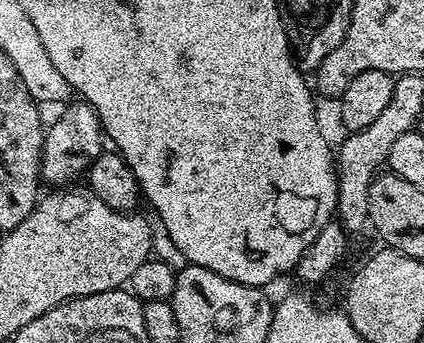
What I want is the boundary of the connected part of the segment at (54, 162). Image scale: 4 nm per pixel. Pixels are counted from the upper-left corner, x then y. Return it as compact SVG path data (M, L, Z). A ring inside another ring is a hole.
M80 98L63 105L60 117L47 125L40 159L40 178L48 186L72 186L87 173L88 167L100 157L106 148L106 137L100 126L98 114Z

